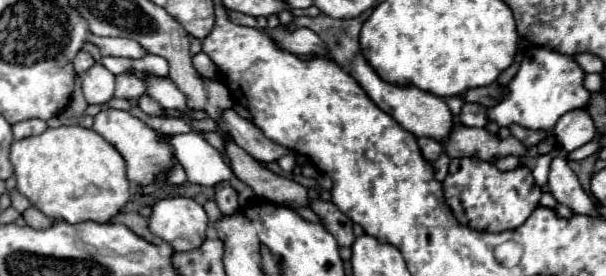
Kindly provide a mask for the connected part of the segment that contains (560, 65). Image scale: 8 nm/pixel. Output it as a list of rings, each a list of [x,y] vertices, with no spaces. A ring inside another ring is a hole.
[[[528,46],[524,50],[524,58],[516,78],[508,84],[508,98],[504,98],[498,106],[492,106],[490,118],[498,126],[518,124],[530,130],[542,130],[548,136],[554,132],[554,124],[558,118],[576,108],[586,108],[590,100],[590,92],[582,84],[584,72],[574,62],[572,56],[560,54],[556,50],[548,50],[542,46]]]

